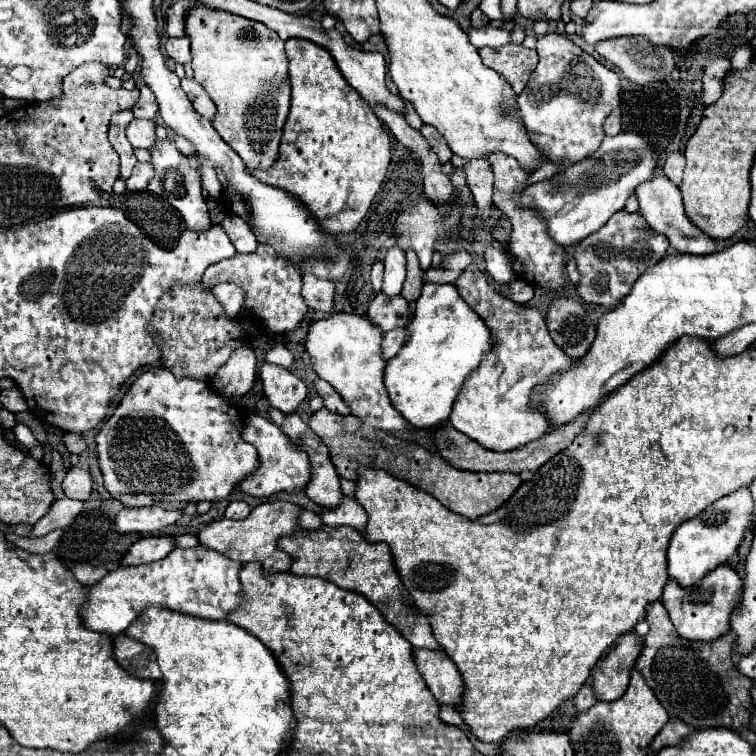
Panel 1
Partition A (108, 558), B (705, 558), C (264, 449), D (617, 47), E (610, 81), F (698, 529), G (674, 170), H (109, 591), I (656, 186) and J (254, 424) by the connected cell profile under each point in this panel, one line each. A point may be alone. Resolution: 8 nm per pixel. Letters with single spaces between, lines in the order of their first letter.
A
B F
C J
D
E
G
H
I

